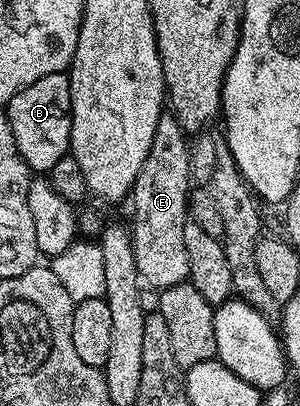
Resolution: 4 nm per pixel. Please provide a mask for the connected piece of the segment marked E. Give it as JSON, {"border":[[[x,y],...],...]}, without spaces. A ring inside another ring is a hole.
{"border":[[[171,114],[160,115],[154,142],[150,142],[146,162],[142,162],[142,170],[138,172],[138,178],[130,193],[130,205],[132,204],[130,231],[136,270],[143,279],[145,276],[156,290],[183,284],[188,280],[184,228],[190,223],[188,197],[192,168],[189,156],[190,144],[184,139],[186,133],[176,117]]]}

